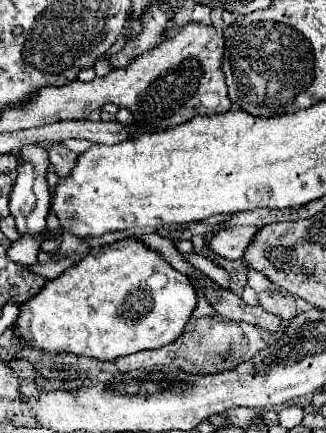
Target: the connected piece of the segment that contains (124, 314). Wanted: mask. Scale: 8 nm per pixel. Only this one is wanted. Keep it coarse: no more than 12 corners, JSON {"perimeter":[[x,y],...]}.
{"perimeter":[[138,239],[20,307],[52,353],[116,359],[182,335],[198,295]]}

